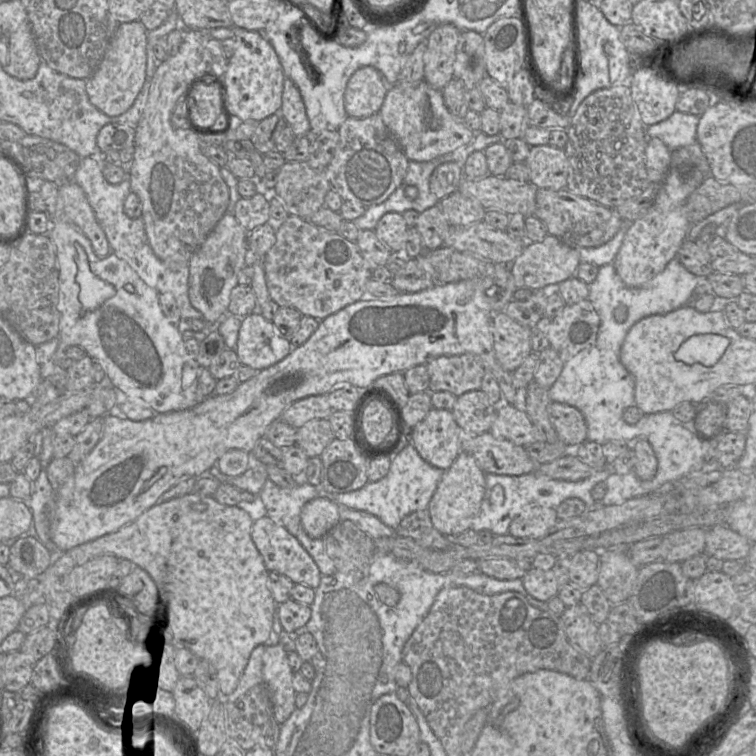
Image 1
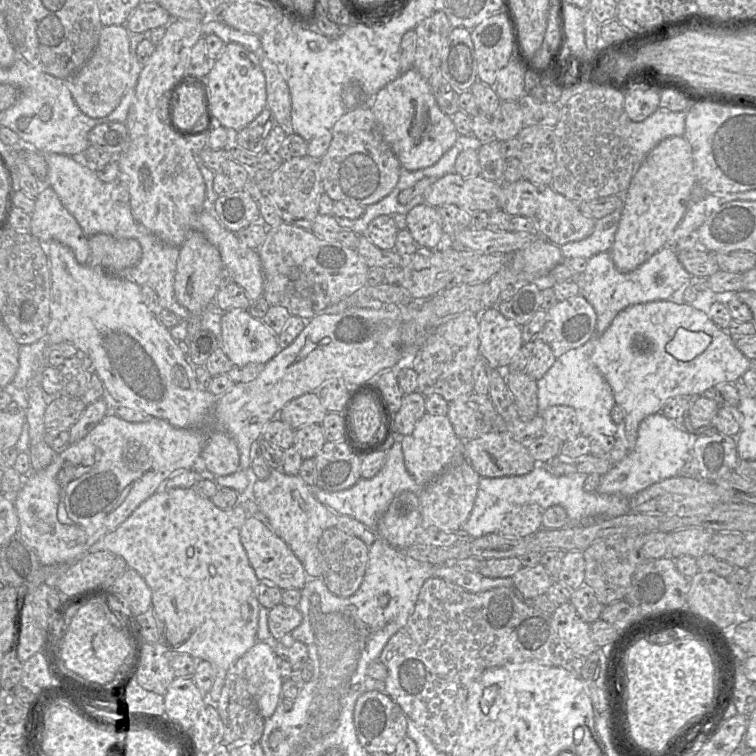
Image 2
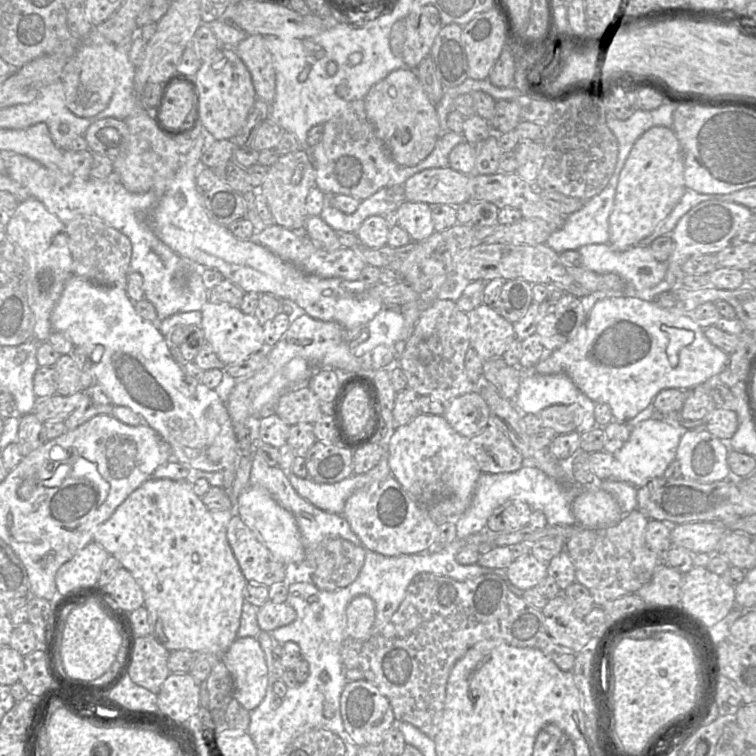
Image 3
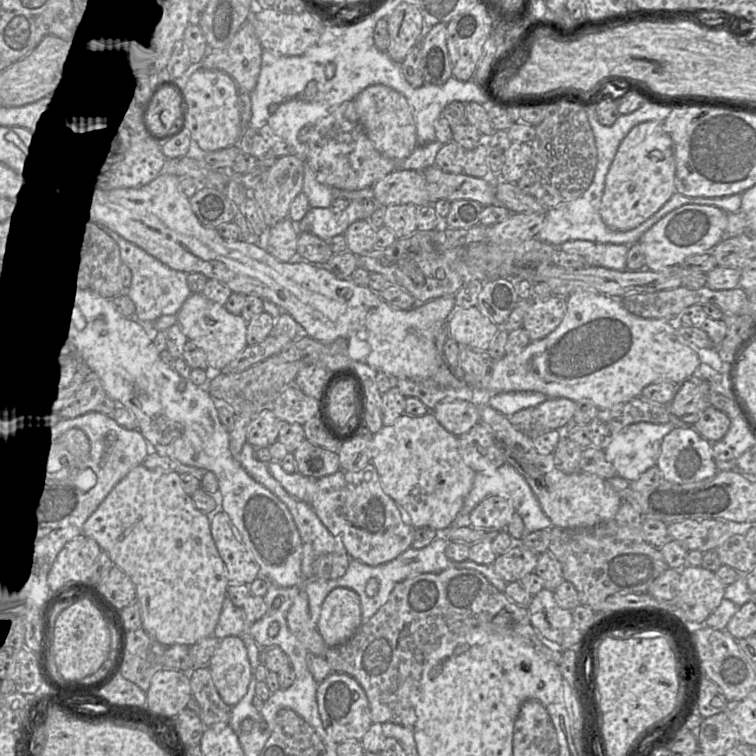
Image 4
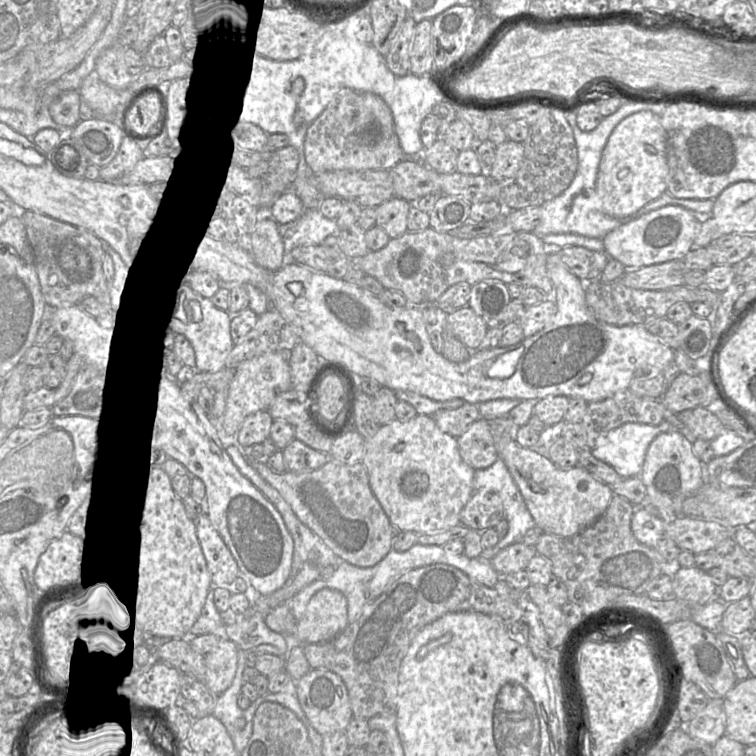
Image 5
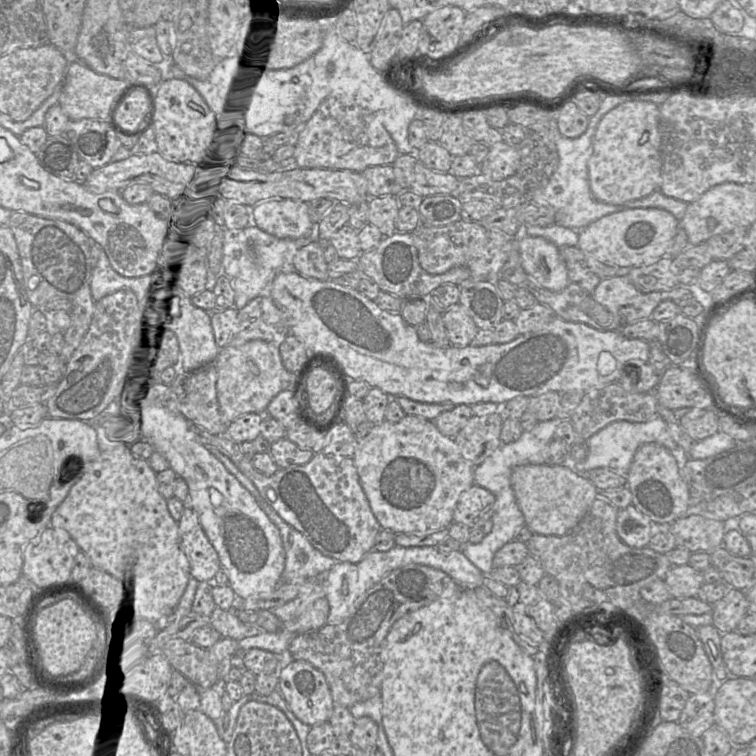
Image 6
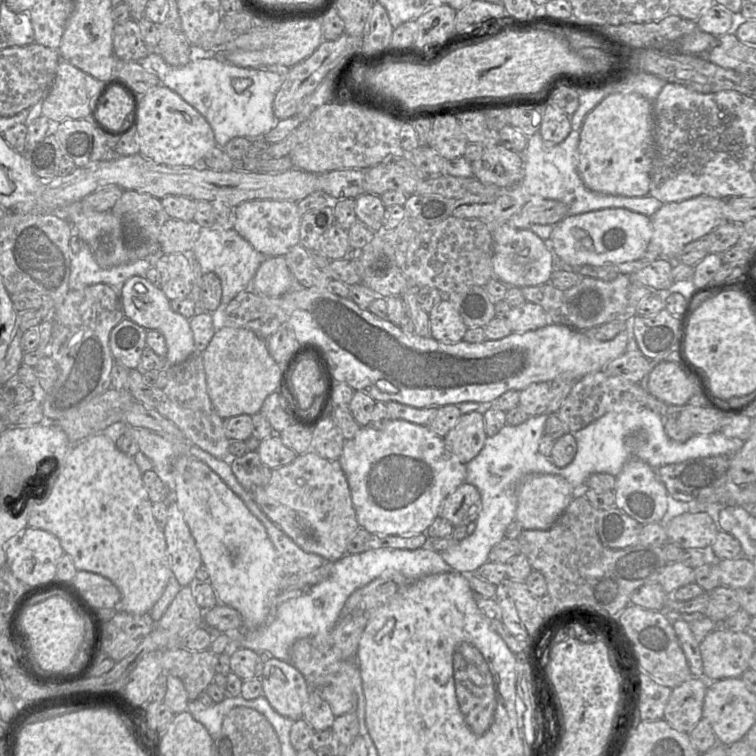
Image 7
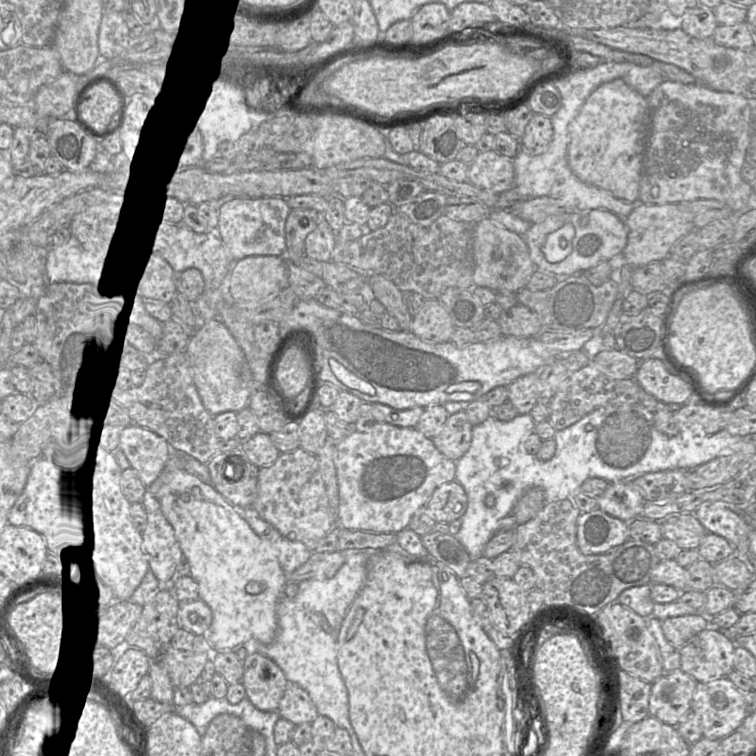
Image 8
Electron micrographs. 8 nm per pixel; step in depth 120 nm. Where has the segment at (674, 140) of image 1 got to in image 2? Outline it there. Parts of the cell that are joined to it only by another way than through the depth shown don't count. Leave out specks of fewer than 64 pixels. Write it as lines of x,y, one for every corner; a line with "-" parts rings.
658,108
642,122
631,121
631,136
637,150
637,167
664,139
684,136
687,111
673,112

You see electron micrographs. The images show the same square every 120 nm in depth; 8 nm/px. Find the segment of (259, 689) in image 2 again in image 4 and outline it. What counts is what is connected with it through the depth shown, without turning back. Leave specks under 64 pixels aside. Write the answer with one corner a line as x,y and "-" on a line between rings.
241,637
220,639
208,668
220,697
227,705
234,706
247,693
254,672

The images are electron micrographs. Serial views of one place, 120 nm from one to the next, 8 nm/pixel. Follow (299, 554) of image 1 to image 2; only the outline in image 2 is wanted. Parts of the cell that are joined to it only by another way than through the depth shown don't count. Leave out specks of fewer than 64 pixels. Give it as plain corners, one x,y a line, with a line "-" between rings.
247,517
240,530
240,540
259,581
275,584
281,590
301,590
305,586
309,578
302,563
266,522
255,517

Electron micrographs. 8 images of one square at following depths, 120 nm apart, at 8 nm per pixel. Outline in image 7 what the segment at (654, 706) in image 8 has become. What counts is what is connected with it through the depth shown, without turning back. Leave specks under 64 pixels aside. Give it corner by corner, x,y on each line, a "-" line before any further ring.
703,668
701,676
692,676
689,680
679,686
672,688
669,699
666,703
663,719
675,730
682,733
689,733
702,718
702,705
708,683
714,682
704,676

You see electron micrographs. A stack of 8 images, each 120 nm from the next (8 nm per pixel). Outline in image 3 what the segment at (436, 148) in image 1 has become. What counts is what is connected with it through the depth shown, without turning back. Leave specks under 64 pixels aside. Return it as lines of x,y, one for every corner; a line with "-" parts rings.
404,67
391,72
370,89
364,103
368,120
399,166
416,166
423,161
433,151
443,132
435,105
414,69

